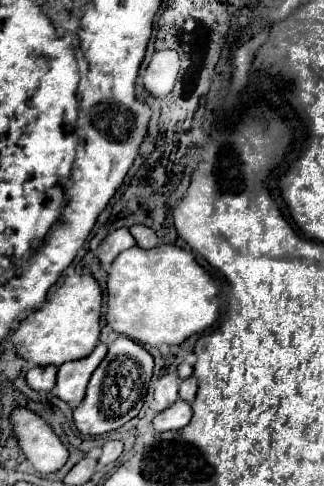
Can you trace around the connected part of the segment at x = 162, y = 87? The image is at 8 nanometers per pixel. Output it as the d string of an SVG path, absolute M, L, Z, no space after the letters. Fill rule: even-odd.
M175 50L155 52L145 70L145 76L143 76L145 90L151 92L155 98L165 98L177 82L179 64L181 64L181 60Z

